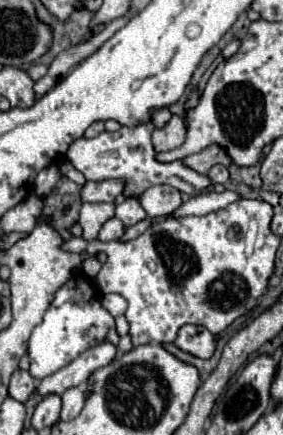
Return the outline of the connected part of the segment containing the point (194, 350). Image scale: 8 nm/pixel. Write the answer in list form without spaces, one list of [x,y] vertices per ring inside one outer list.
[[[183,325],[183,329],[179,329],[179,337],[173,343],[199,359],[209,359],[215,351],[215,335],[201,325]]]

